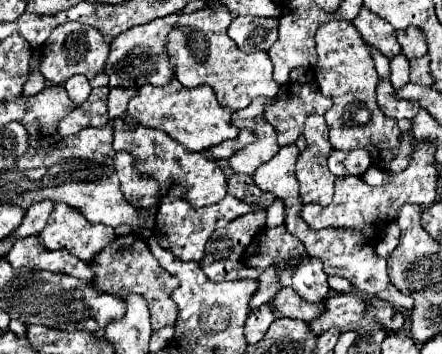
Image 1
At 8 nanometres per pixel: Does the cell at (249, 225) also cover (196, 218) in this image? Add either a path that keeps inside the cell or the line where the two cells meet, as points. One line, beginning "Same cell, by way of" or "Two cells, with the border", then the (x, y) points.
Two cells, with the border (199, 262), (203, 259), (207, 243), (215, 231), (227, 226), (236, 218), (241, 218), (246, 214), (254, 212)

